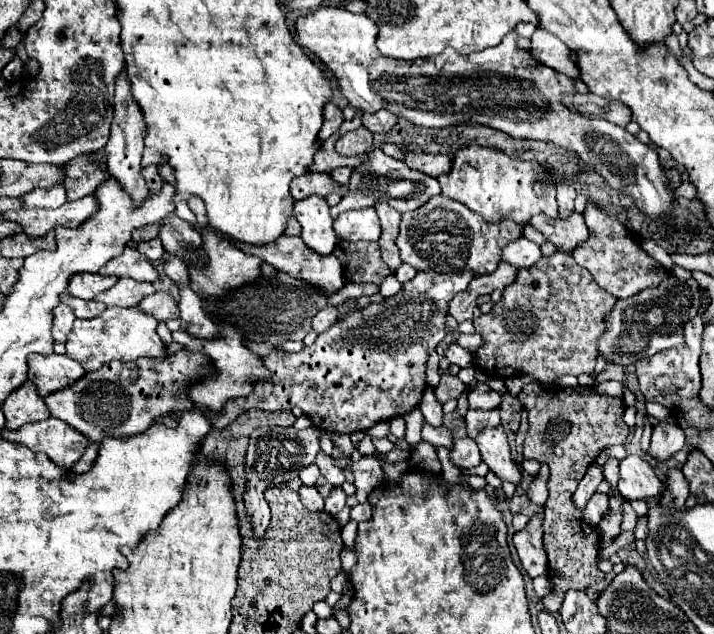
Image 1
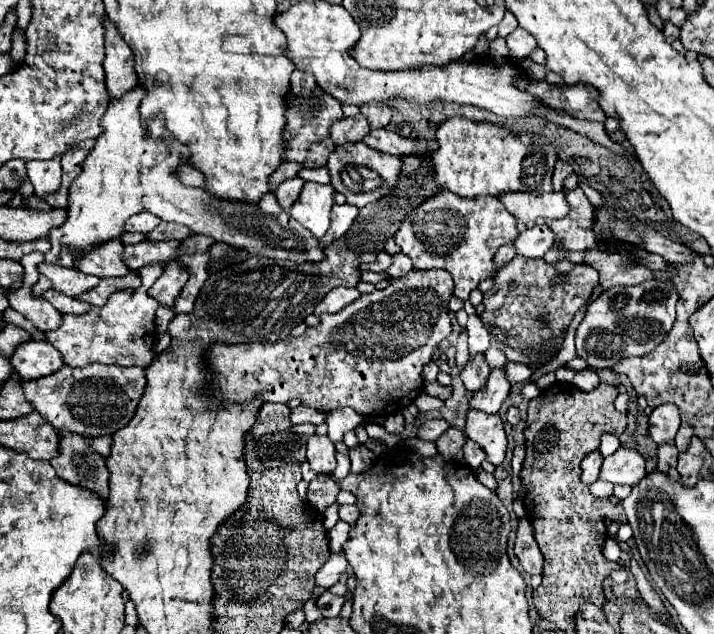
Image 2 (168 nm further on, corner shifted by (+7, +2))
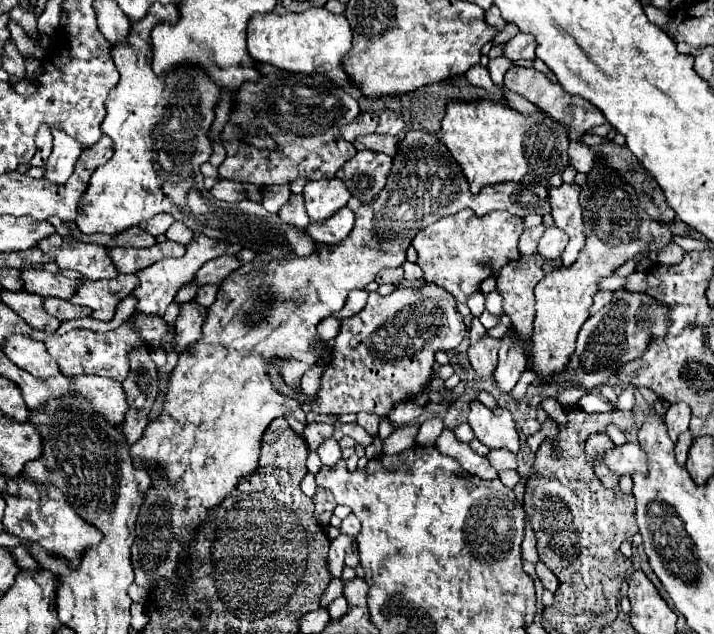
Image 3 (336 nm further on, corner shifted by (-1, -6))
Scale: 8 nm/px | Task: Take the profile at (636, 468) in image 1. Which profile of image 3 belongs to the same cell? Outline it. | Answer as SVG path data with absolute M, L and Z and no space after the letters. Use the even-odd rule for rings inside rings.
M625 442L623 446L607 450L605 452L605 462L617 476L631 474L635 470L647 472L647 454L635 442Z

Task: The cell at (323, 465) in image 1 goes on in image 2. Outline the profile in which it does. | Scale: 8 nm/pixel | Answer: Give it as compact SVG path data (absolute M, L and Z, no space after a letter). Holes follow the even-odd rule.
M311 436L307 440L307 462L319 474L333 474L335 470L335 446L327 436Z

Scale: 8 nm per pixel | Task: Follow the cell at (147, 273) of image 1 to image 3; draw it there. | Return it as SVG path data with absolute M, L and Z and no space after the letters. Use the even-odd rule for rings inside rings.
M65 238L53 258L61 270L77 270L87 280L115 278L119 274L105 246L87 244L75 238Z

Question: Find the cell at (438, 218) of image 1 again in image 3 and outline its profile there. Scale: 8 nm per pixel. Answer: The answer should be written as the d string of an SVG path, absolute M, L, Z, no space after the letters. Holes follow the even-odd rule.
M461 210L455 216L447 216L429 224L417 232L413 246L419 252L417 264L425 272L427 282L443 286L455 296L457 302L465 302L485 278L497 276L503 264L519 258L519 236L523 234L523 218L509 212L489 212L475 216L471 210Z

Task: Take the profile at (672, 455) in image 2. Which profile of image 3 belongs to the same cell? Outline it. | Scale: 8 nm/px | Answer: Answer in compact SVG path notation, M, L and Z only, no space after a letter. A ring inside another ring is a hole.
M685 430L683 434L679 434L677 438L677 444L675 444L675 454L677 454L677 462L683 466L685 460L687 460L687 454L689 454L689 448L691 448L691 442L693 442L693 434L691 430Z

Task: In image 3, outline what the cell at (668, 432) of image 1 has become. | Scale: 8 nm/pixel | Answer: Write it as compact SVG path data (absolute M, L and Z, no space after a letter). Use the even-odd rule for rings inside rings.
M677 402L671 404L671 408L665 414L665 422L669 428L669 438L675 442L677 436L689 428L689 420L691 420L691 408L685 402Z

